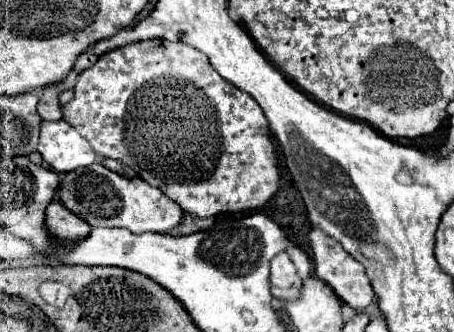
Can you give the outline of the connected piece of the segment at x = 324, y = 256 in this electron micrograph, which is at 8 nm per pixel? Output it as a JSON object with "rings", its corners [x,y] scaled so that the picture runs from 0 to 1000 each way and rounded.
{"rings":[[[705,690],[683,696],[683,744],[687,744],[687,762],[692,762],[692,828],[700,840],[718,846],[762,919],[771,919],[784,937],[802,937],[819,913],[824,877],[819,877],[819,858],[815,858],[815,840],[802,822],[797,792],[789,792],[771,762],[762,762],[753,750],[753,738],[740,720],[709,702]]]}

